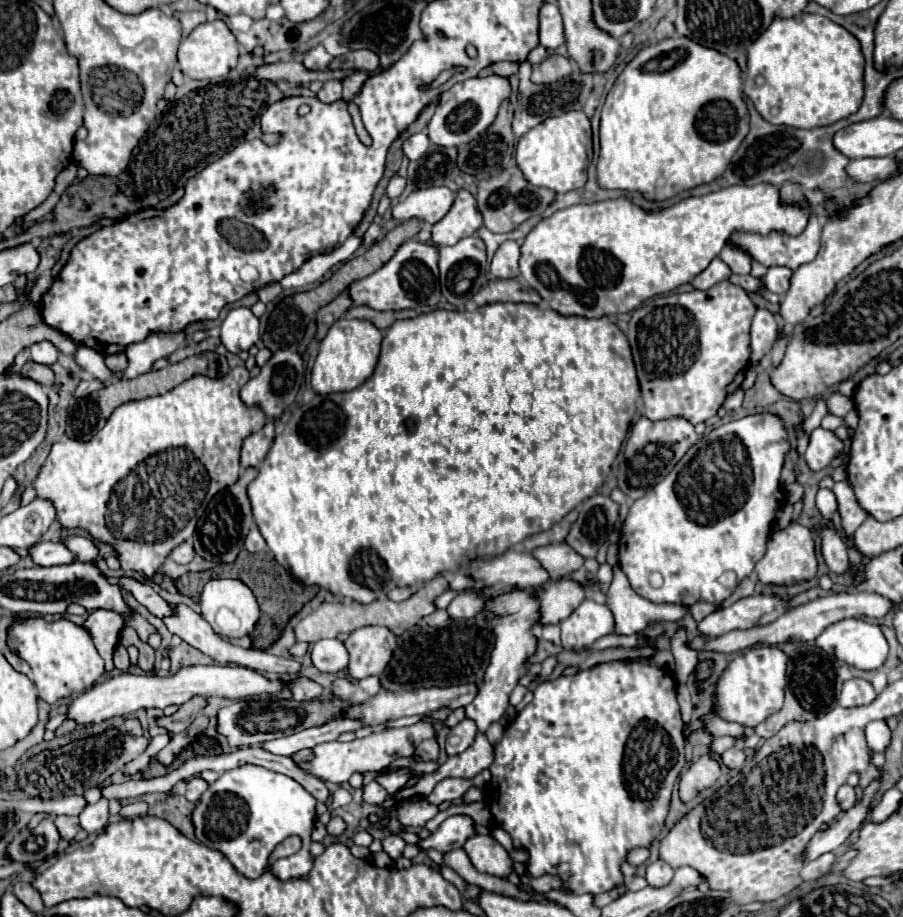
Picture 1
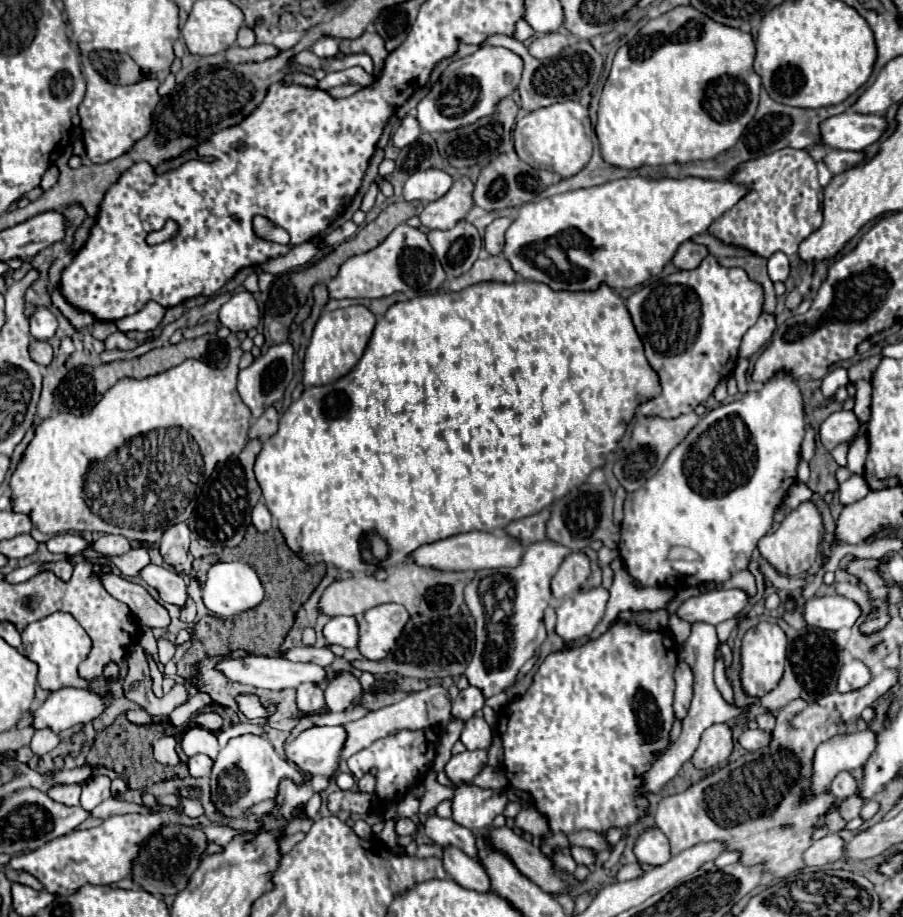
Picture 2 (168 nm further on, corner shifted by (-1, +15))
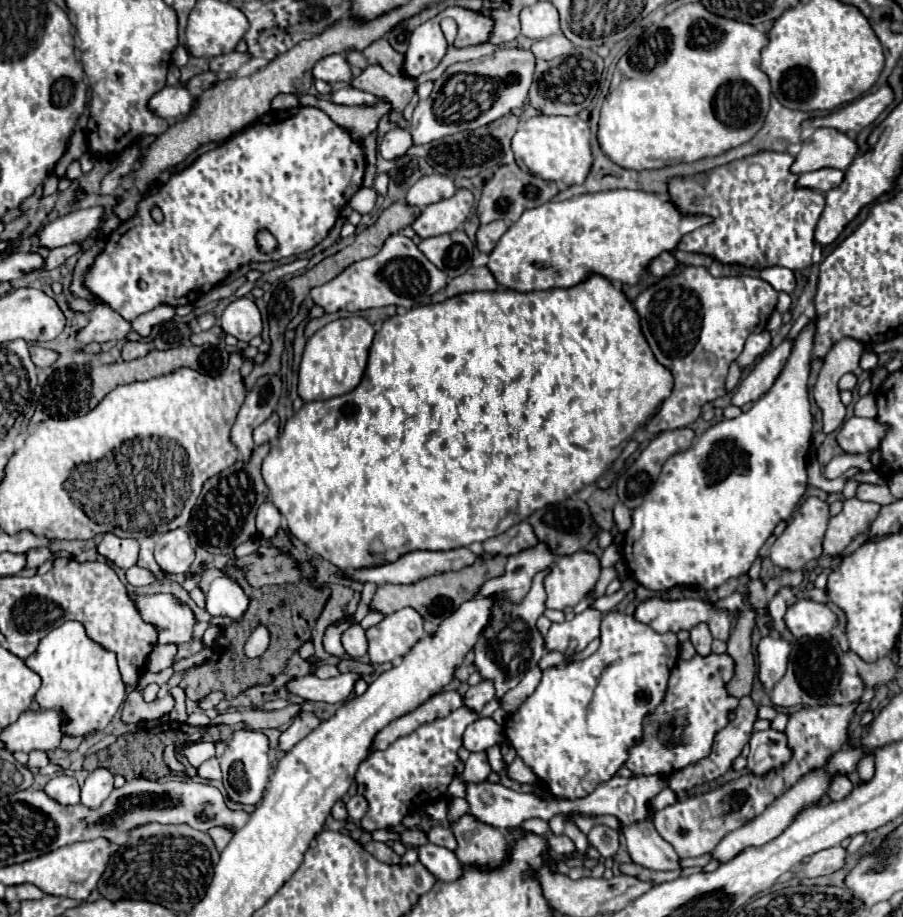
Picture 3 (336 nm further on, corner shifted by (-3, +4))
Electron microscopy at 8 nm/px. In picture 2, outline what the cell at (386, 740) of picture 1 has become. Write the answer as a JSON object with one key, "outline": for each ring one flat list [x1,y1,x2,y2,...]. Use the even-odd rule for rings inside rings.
{"outline":[[435,684,435,686,429,686,429,688,421,690,421,692,407,694,397,704,379,708,375,712,369,712,361,720,355,720,355,722,345,724,347,742,345,742,345,746,341,750,341,760,347,760,355,752,371,746,375,740,385,738,385,736,389,736,395,730,421,730,421,728,433,726,442,726,442,728,445,728,449,724,449,720,451,720,451,700,449,700,447,694,449,694,447,688,443,688,441,684]]}

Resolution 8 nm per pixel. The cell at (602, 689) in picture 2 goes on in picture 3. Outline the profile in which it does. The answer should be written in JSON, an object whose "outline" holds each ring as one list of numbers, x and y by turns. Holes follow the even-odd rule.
{"outline":[[609,611,603,617,603,623,601,623,601,645,599,645,599,649,591,657,587,657,583,661,575,661,575,663,569,663,565,667,549,667,549,669,545,669,543,677,541,677,541,681,539,681,539,685,535,689,535,693,531,697,527,697,527,701,519,707,519,711,509,715,509,719,505,721,505,727,503,727,505,729,505,739,515,749,517,757,521,757,531,767,535,777,545,781,545,789,551,795,561,797,561,799,571,799,571,801,583,799,583,797,591,795,601,783,611,781,617,775,617,771,625,765,625,761,629,757,629,749,635,747,637,743,641,743,643,721,645,721,647,715,655,713,655,709,665,701,669,673,675,667,677,659,679,659,679,641,677,641,675,633,657,633,651,627,643,625,641,621,637,621,633,615,623,615,623,613,617,613,617,611]]}

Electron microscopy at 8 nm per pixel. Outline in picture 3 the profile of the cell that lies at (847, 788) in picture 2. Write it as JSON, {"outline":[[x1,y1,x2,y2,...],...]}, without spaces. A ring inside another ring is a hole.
{"outline":[[837,775,833,781,831,781,831,787,829,787,829,797,833,799,833,801,843,801,843,799,847,799,849,795,851,795,851,791,853,791,853,785,851,785,851,781,845,777,845,775]]}

